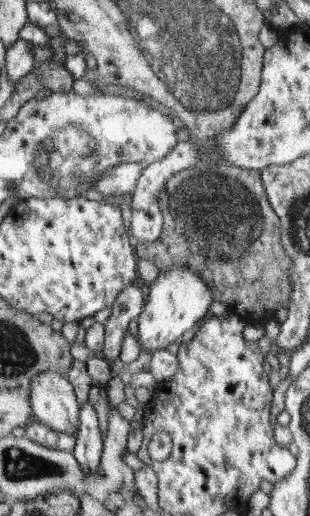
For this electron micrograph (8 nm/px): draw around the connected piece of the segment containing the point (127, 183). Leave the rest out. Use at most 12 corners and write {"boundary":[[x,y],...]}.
{"boundary":[[144,165],[110,166],[94,189],[104,196],[135,189]]}

